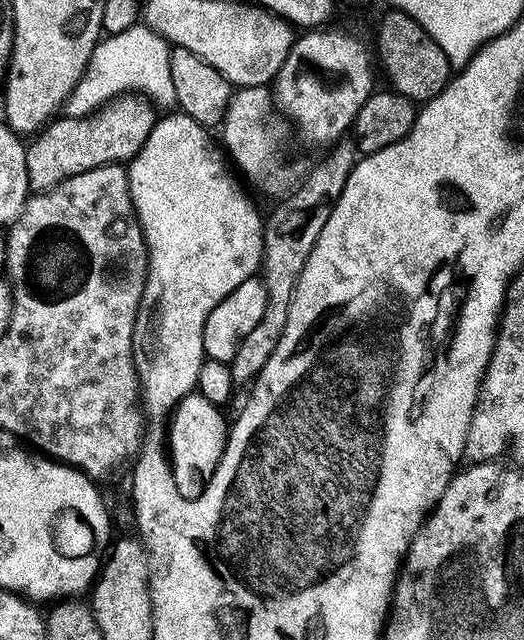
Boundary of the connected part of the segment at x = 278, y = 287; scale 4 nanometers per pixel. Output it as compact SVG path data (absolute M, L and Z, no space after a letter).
M340 138L328 151L331 152L308 175L307 187L297 188L271 216L266 216L261 264L261 278L267 286L265 317L257 321L253 333L241 341L237 353L231 359L229 366L235 385L254 383L261 369L265 369L265 361L273 357L273 349L277 349L277 341L281 341L281 333L285 333L285 321L289 321L289 305L295 296L301 269L305 269L305 261L309 261L309 253L313 253L313 245L317 245L317 237L321 237L321 229L325 229L325 221L329 221L329 213L341 197L347 178L357 162L354 138Z

